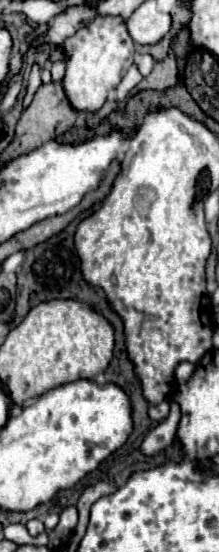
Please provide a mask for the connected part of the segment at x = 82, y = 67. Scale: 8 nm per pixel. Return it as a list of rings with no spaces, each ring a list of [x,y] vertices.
[[[116,16],[96,18],[72,38],[66,38],[62,48],[66,56],[66,74],[62,80],[64,94],[72,110],[86,116],[104,106],[108,92],[120,84],[128,68],[134,64],[134,40],[126,30],[126,22]]]

